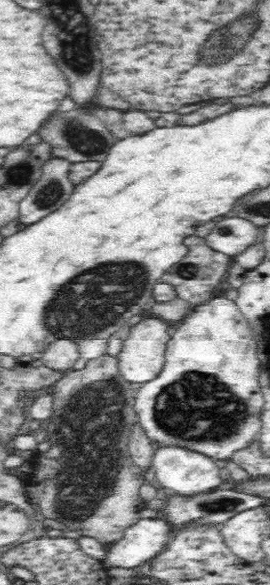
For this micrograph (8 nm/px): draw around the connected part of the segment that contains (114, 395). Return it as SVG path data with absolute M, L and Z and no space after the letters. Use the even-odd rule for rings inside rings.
M107 352L99 358L88 361L85 368L82 370L73 368L63 373L65 376L62 376L61 380L58 380L50 389L50 393L53 396L52 415L49 417L45 437L50 444L50 449L47 450L47 452L41 450L41 452L39 451L36 454L33 458L35 463L33 466L35 466L35 468L29 476L30 478L24 479L24 483L29 484L29 486L27 486L27 494L29 494L29 490L31 490L29 504L37 504L37 506L39 506L39 512L43 513L45 519L57 520L57 522L65 524L67 530L77 530L77 532L81 532L83 540L95 538L99 544L108 546L117 542L129 526L133 526L133 524L137 524L137 522L141 520L140 510L141 507L145 507L144 501L140 497L140 488L146 483L141 468L131 460L131 457L125 456L125 448L109 448L109 446L117 446L117 444L129 444L131 426L137 422L133 416L129 416L129 414L135 414L135 410L133 410L133 396L135 395L135 391L131 388L131 383L127 382L123 376L119 374L116 357L110 356Z

